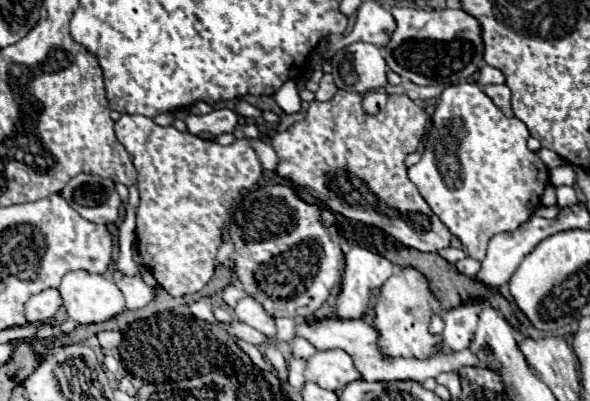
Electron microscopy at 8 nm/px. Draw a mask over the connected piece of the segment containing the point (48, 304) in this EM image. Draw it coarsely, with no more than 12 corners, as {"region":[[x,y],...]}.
{"region":[[57,289],[33,295],[25,307],[29,323],[53,319],[63,299]]}

